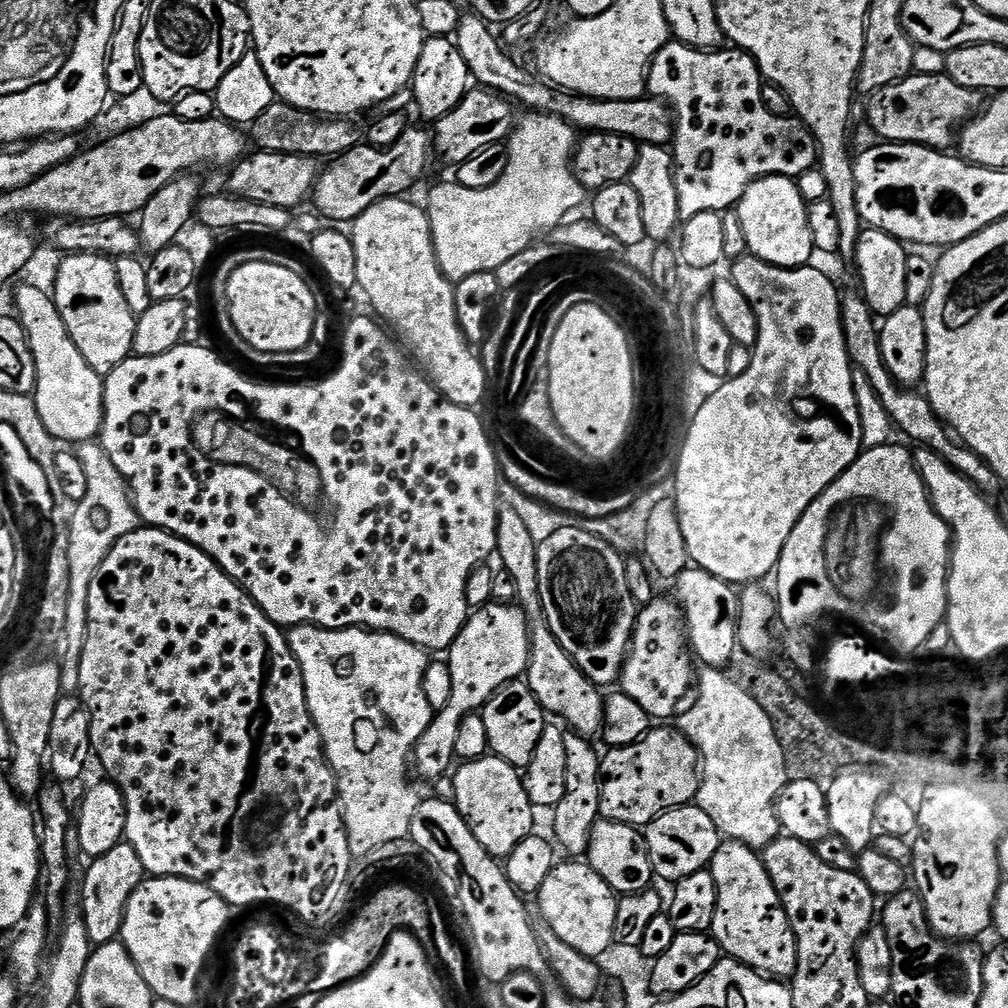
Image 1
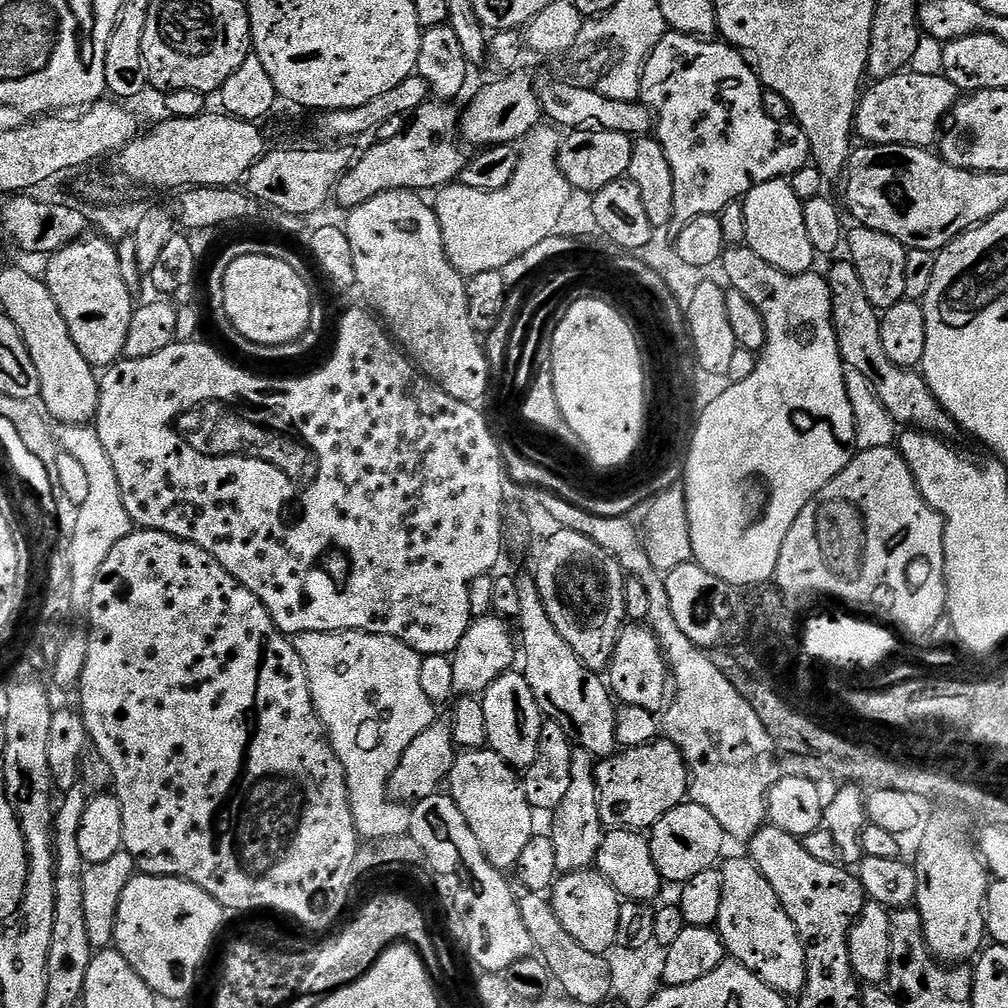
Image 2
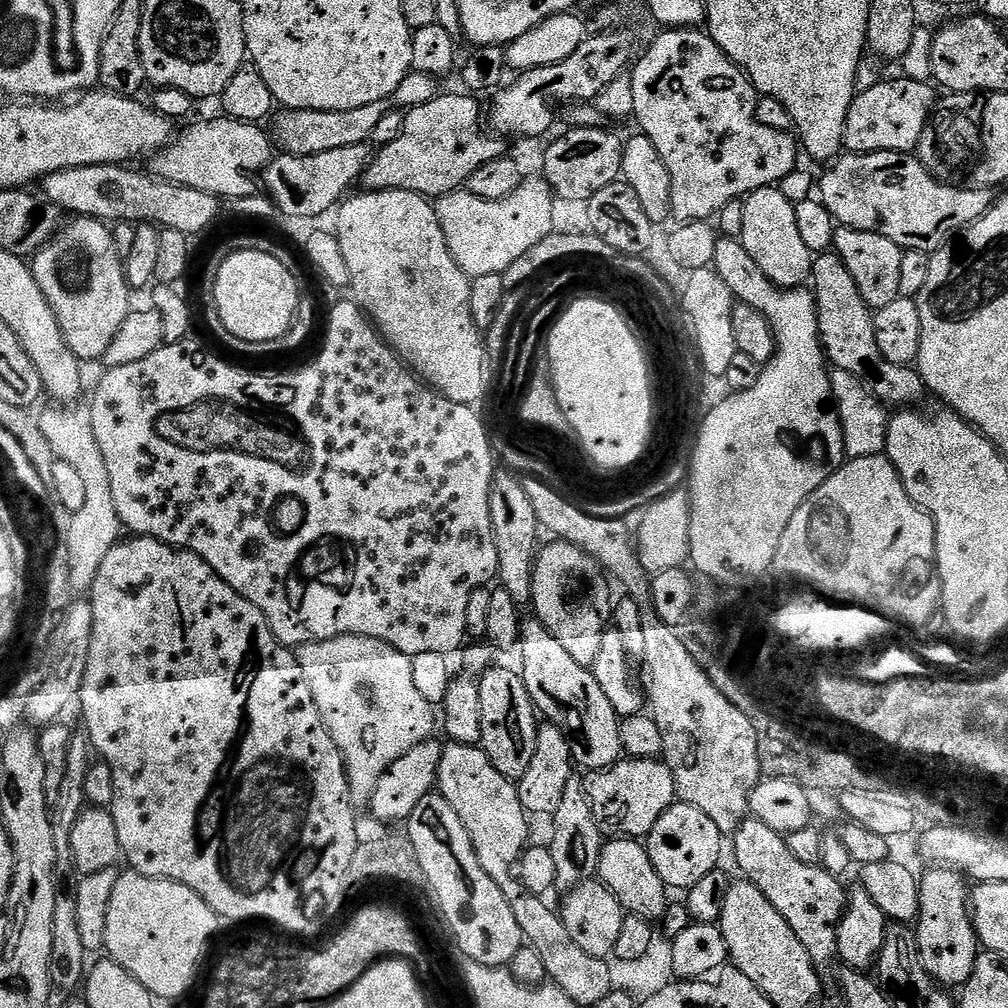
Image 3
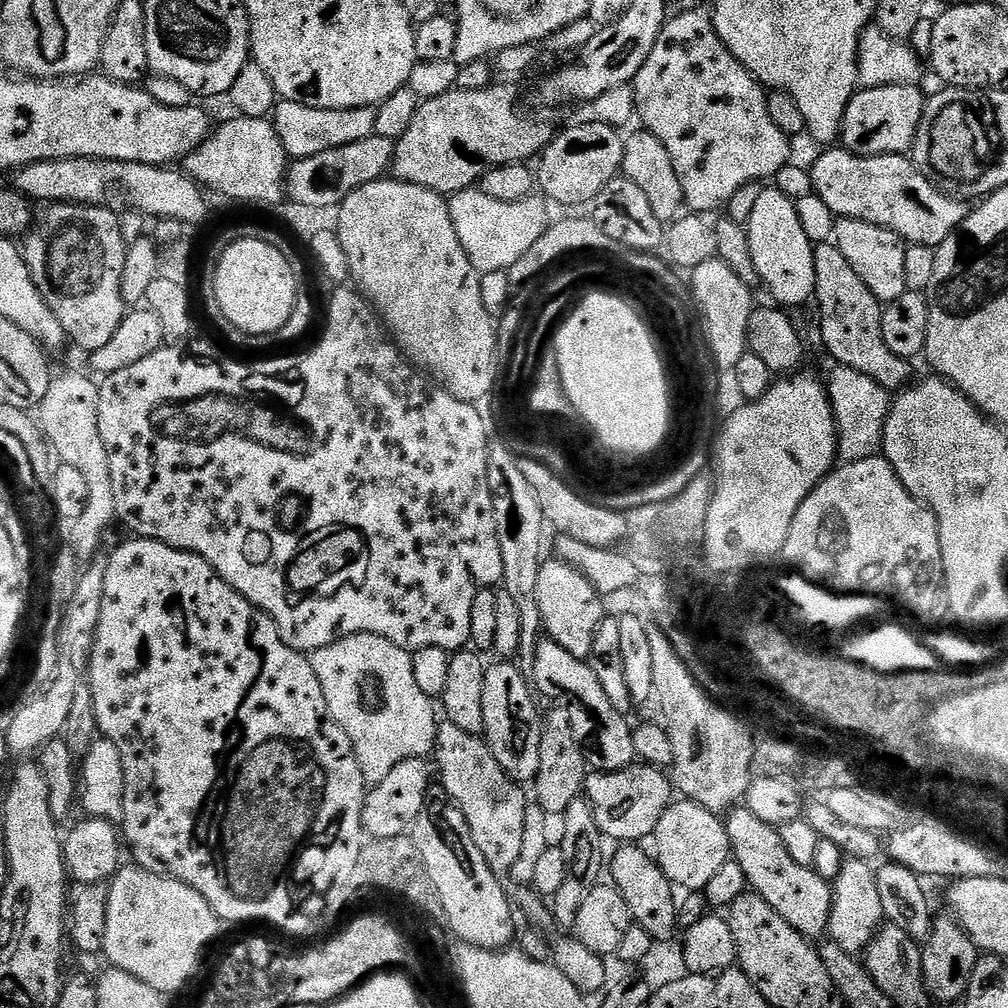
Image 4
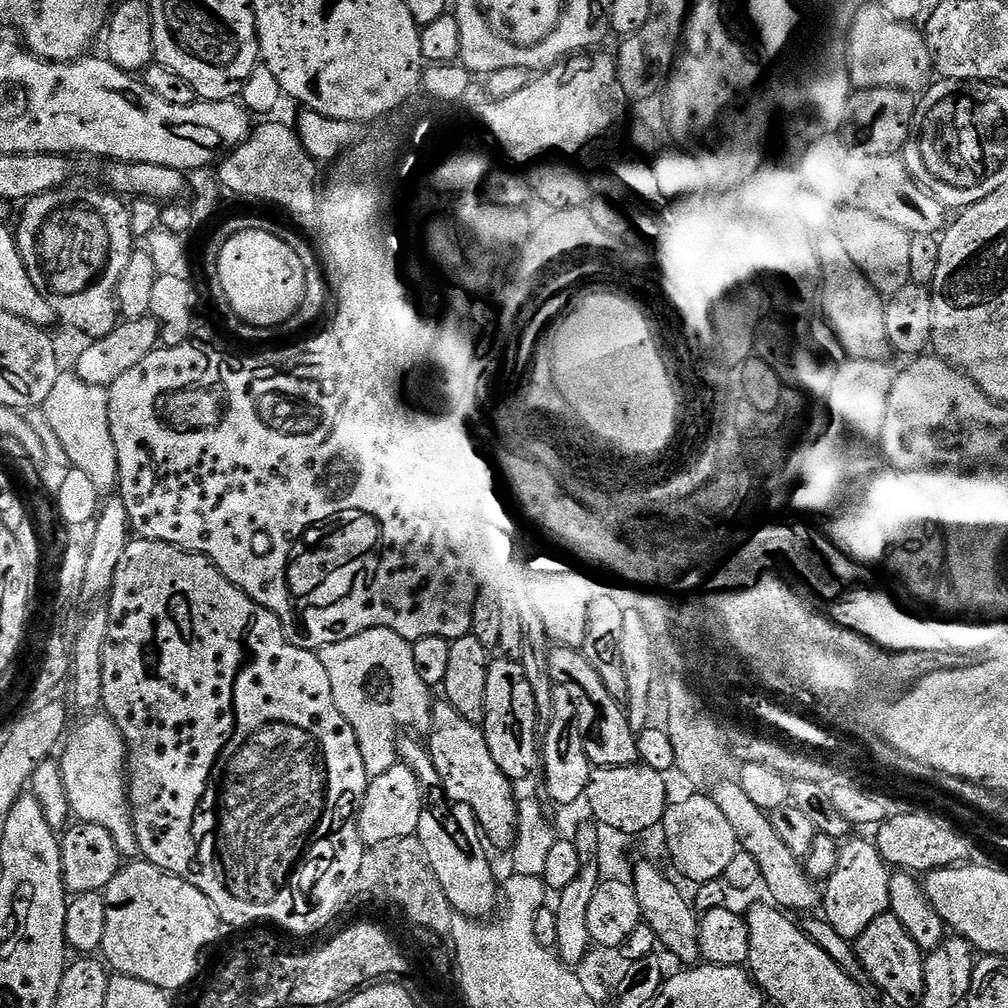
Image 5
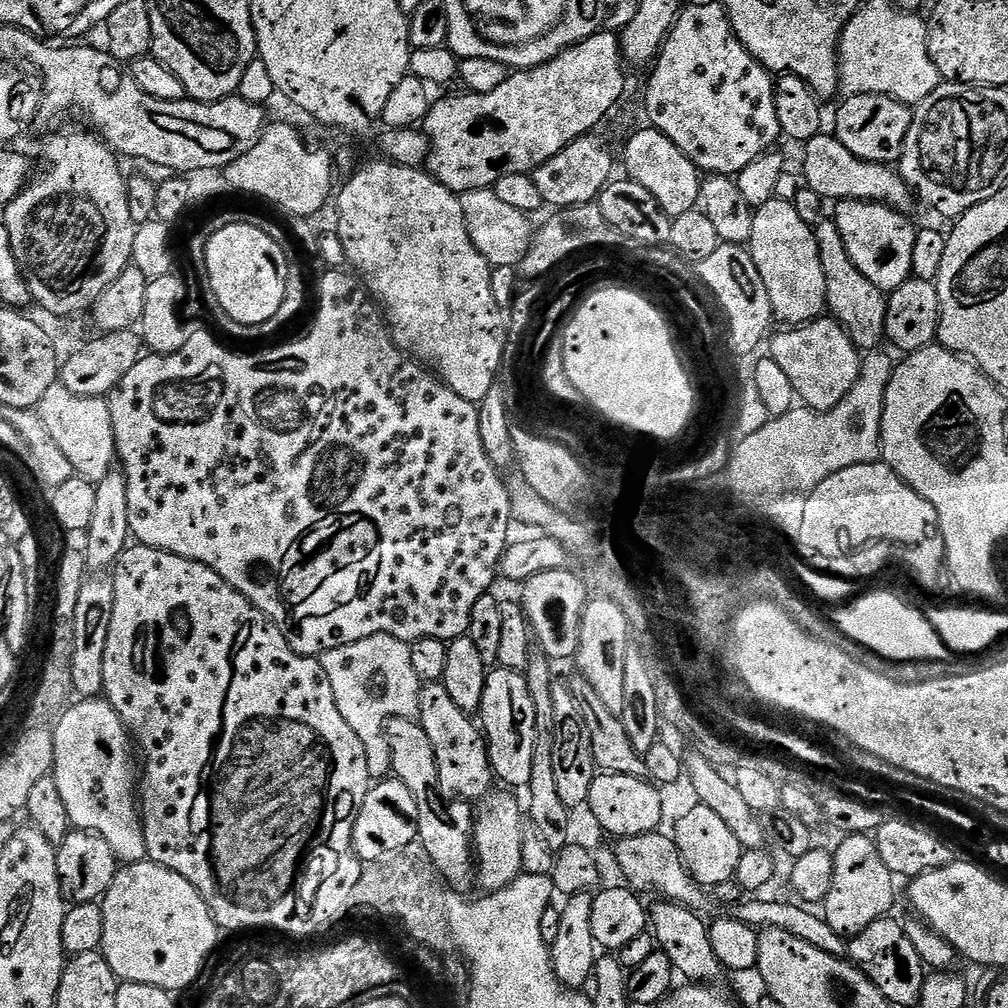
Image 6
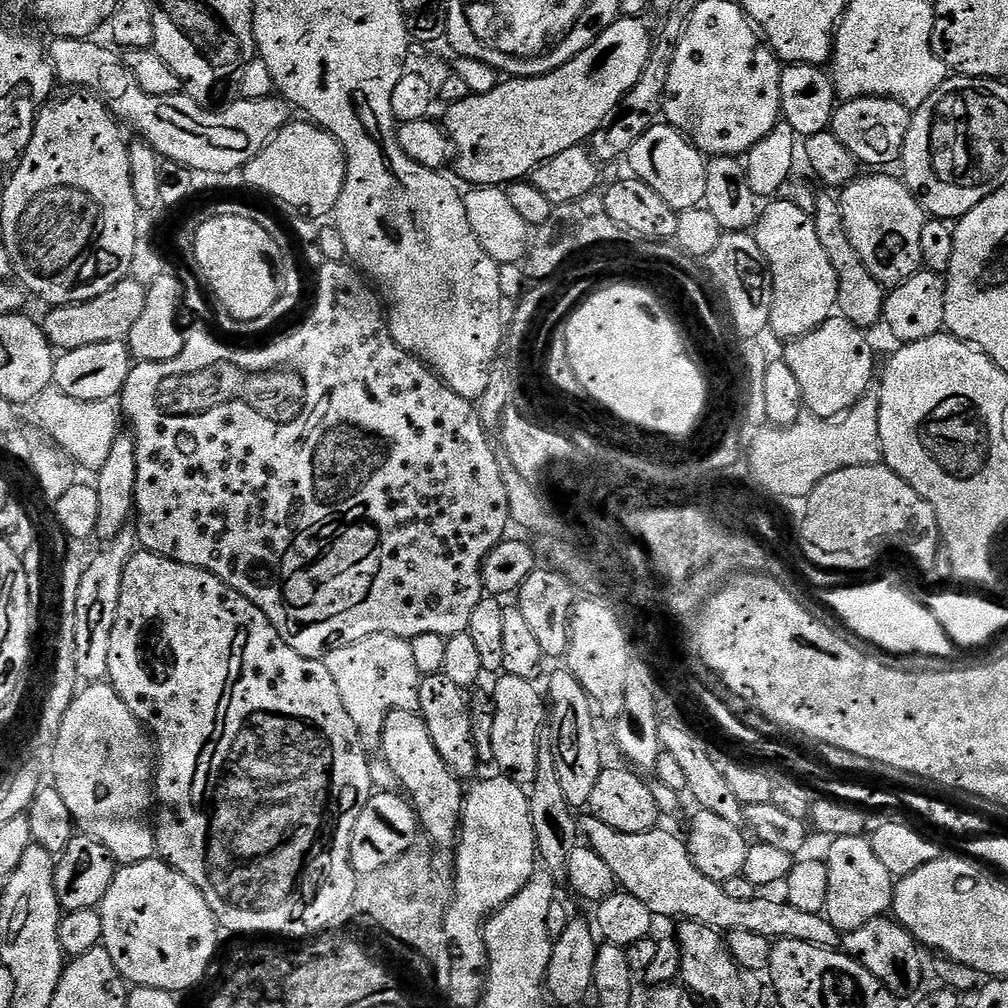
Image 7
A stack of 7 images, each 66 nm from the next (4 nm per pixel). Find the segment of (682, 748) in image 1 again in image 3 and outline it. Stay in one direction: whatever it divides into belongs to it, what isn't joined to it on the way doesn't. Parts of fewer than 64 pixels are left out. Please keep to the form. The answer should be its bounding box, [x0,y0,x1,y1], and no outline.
[586,758,677,838]

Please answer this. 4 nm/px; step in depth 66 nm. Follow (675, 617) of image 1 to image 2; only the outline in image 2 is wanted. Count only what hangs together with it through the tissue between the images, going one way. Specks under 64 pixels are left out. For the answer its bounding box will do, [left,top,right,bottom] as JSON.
[606,622,670,713]

